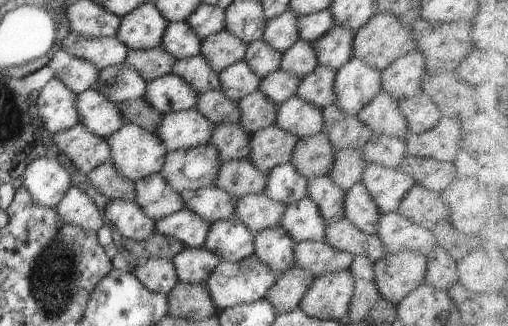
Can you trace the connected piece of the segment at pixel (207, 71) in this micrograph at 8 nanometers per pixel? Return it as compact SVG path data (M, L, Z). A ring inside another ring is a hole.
M199 54L177 60L169 74L183 78L197 95L220 89L218 73L215 73L209 62Z

